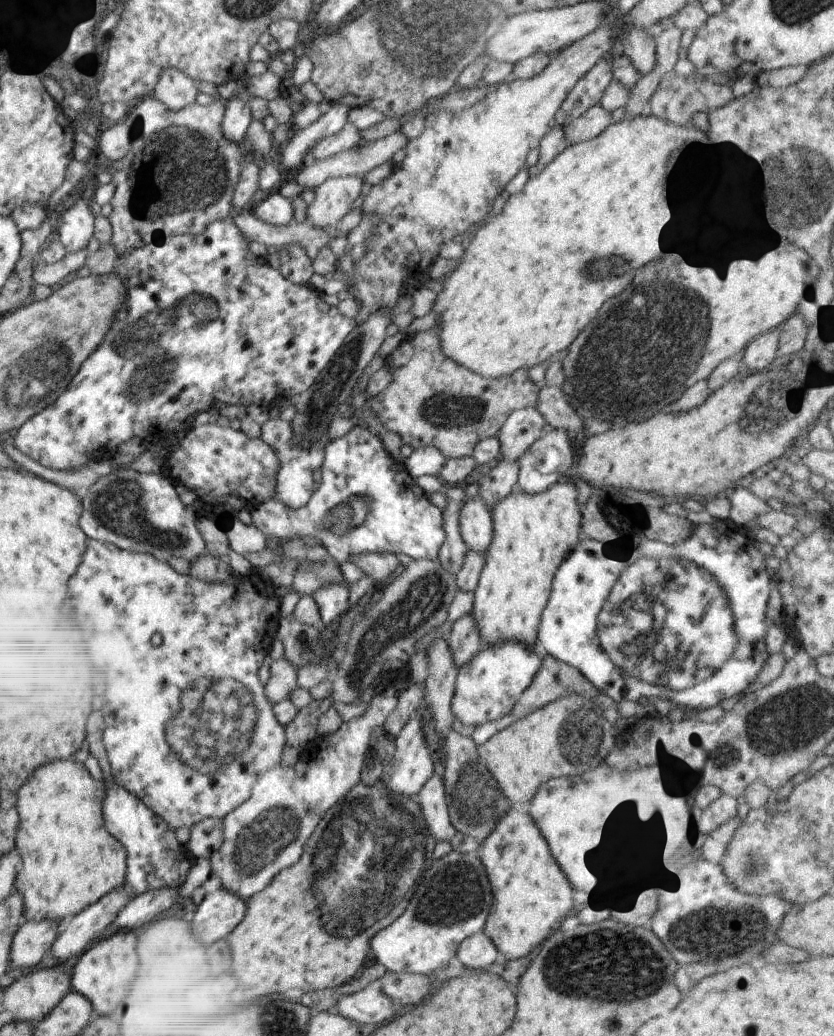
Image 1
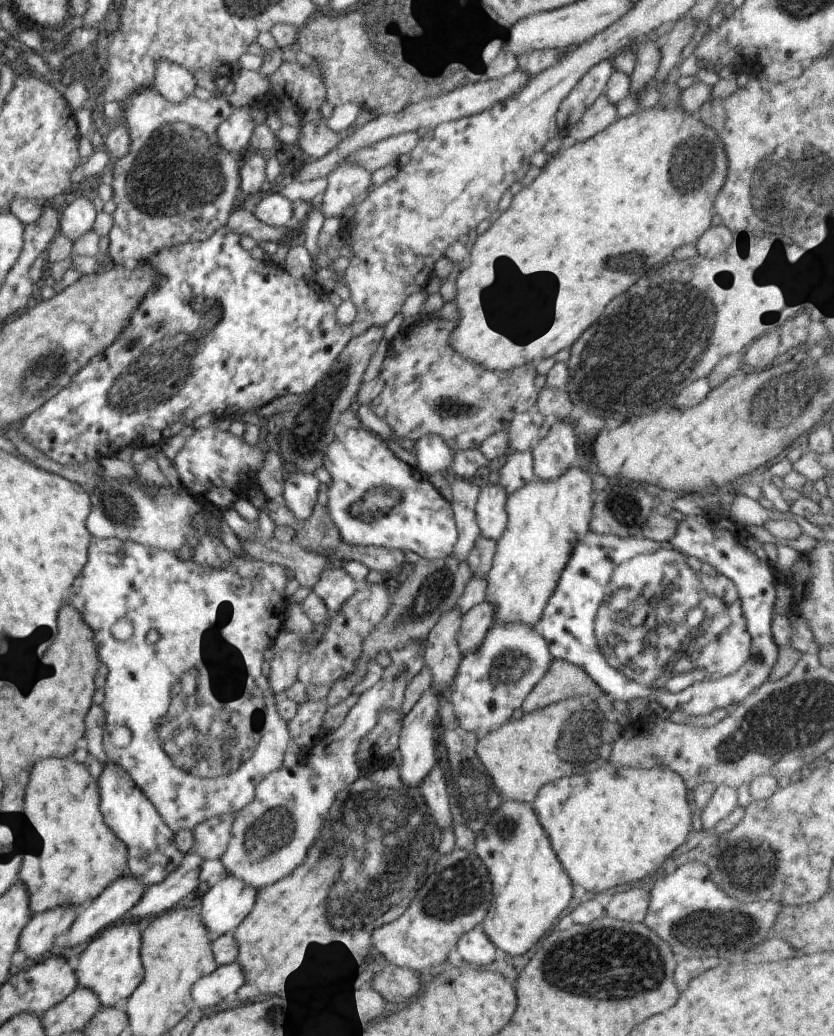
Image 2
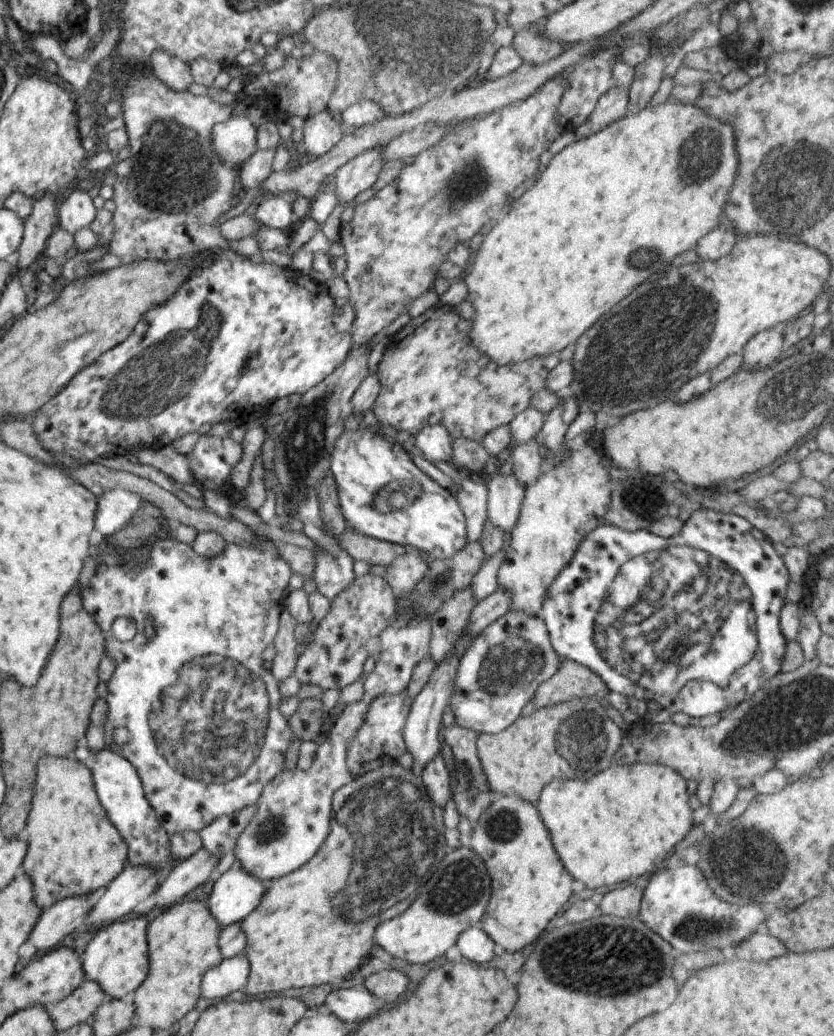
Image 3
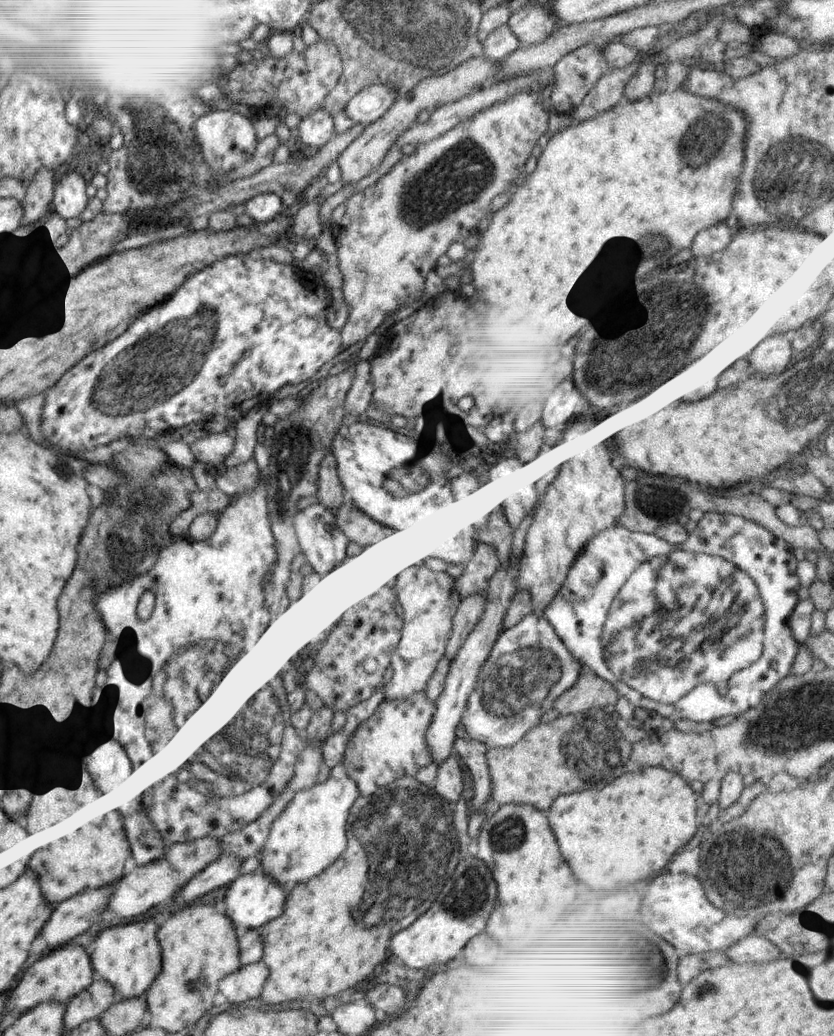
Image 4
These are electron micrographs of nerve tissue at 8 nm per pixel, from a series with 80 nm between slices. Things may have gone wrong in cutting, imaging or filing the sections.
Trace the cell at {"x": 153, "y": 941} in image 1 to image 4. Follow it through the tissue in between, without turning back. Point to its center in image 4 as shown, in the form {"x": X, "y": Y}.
{"x": 200, "y": 945}

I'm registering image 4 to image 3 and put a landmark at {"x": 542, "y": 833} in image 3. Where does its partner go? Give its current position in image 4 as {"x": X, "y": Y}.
{"x": 548, "y": 842}

